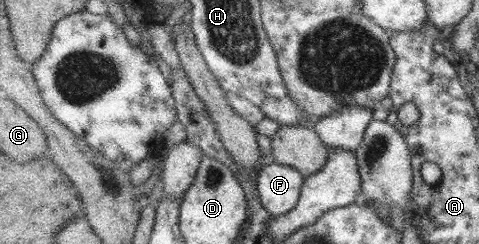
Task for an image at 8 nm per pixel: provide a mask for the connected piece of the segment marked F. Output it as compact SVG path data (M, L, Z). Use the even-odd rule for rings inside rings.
M276 161L264 166L257 179L263 207L274 217L289 213L298 204L306 178L294 166Z

